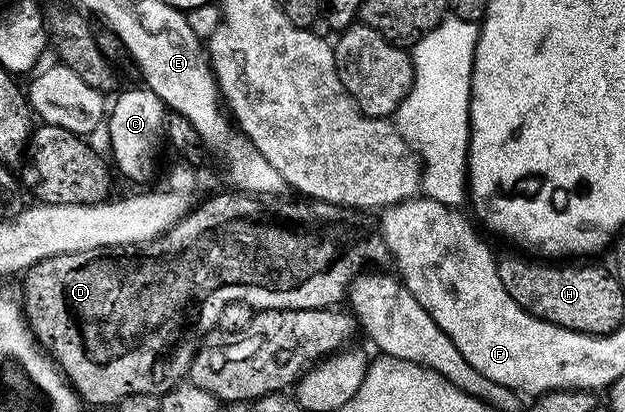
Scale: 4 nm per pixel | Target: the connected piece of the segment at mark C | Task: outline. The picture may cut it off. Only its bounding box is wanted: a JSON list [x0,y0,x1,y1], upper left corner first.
[105,87,165,181]

